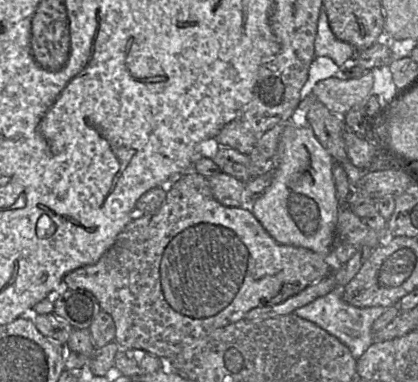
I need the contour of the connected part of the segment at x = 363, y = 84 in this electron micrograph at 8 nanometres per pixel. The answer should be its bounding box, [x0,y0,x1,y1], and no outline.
[312,70,373,117]

